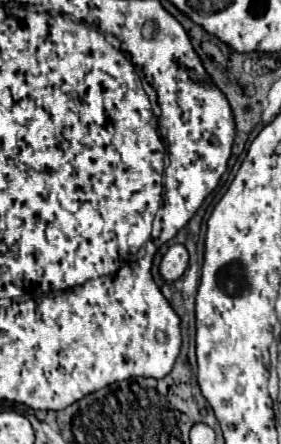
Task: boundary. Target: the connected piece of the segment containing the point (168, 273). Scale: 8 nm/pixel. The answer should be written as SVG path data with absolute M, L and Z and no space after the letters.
M171 245L169 251L163 255L163 261L161 261L161 267L159 267L159 273L161 277L167 281L167 283L173 283L177 281L185 269L187 269L187 263L189 263L189 253L183 245Z

